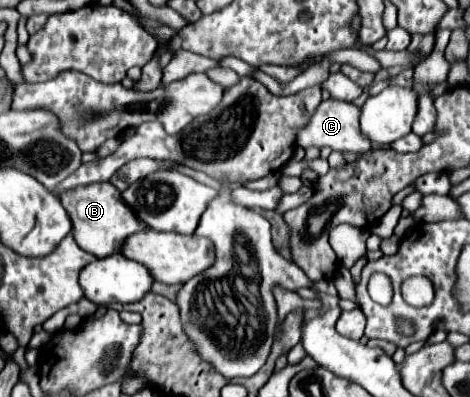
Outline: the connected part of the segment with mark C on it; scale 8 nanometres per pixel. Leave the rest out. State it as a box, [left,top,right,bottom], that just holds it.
[295,99,371,153]

